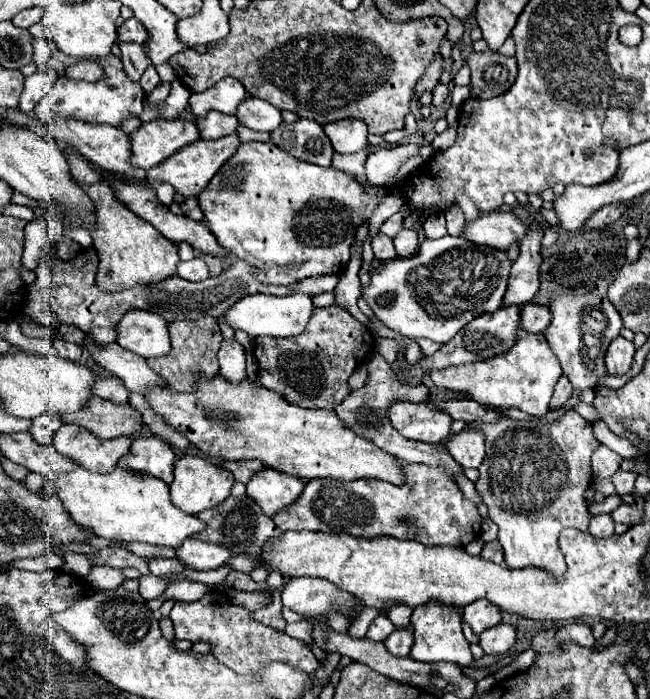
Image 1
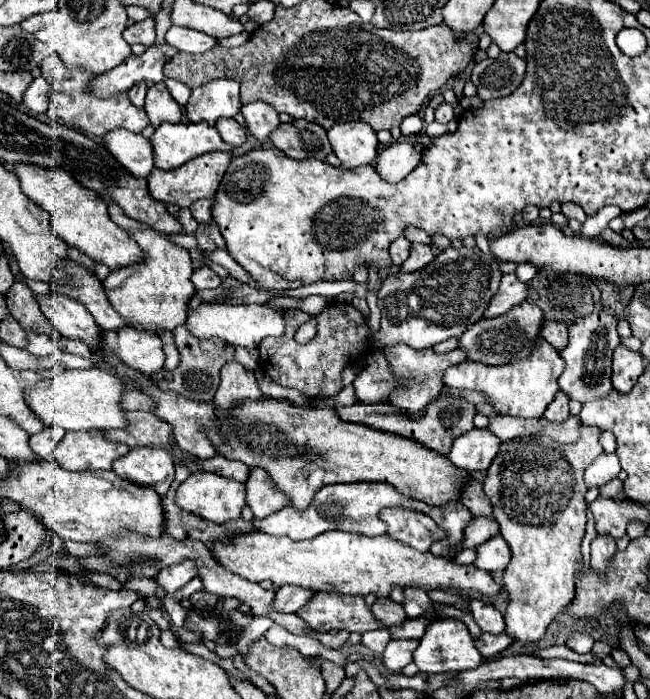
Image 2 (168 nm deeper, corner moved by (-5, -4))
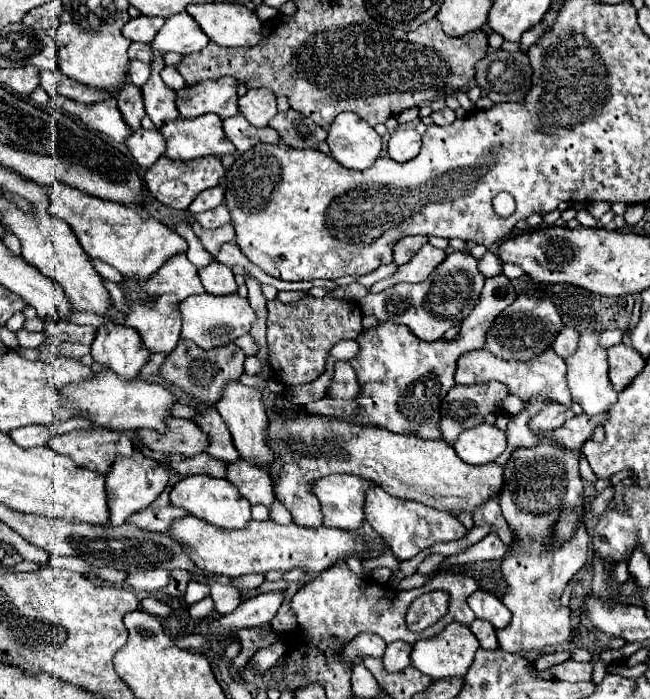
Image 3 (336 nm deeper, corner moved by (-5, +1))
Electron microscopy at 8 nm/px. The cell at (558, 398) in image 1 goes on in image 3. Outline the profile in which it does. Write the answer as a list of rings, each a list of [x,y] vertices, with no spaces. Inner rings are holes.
[[[553,402],[551,406],[543,408],[539,414],[535,414],[529,420],[529,428],[533,432],[553,432],[555,428],[561,428],[561,424],[571,416],[571,410],[563,404]]]

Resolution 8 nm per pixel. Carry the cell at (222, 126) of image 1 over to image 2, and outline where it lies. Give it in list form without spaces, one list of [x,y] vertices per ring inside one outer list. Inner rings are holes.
[[[219,119],[215,123],[215,129],[221,133],[221,139],[231,145],[243,145],[245,143],[245,129],[235,119]]]

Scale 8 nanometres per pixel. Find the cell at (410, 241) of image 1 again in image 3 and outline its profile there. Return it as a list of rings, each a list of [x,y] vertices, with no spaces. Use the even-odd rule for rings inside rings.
[[[425,244],[409,264],[405,266],[399,266],[399,272],[387,280],[381,280],[377,284],[371,286],[371,292],[381,292],[393,284],[399,284],[399,282],[421,282],[421,280],[427,280],[429,274],[445,260],[445,252],[439,250],[439,248],[433,248],[431,244]]]

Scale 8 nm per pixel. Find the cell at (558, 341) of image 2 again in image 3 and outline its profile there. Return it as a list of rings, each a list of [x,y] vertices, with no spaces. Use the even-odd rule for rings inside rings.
[[[565,326],[559,336],[555,338],[553,342],[553,350],[561,356],[561,358],[567,358],[569,354],[573,354],[577,350],[577,344],[579,344],[579,332],[575,328],[569,328]]]

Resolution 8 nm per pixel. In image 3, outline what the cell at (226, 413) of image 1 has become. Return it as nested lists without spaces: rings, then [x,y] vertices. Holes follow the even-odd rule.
[[[283,414],[271,416],[267,444],[283,462],[283,470],[275,482],[275,496],[289,508],[293,522],[307,528],[323,526],[319,500],[309,492],[309,486],[329,474],[357,474],[395,498],[415,500],[455,514],[473,512],[485,500],[497,496],[505,484],[503,466],[495,462],[483,466],[465,464],[443,440],[423,440],[377,426],[355,426],[339,418],[305,414],[293,418]]]

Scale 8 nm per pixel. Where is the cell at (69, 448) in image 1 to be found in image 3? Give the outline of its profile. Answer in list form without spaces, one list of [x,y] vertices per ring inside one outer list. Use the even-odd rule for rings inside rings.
[[[95,428],[53,436],[49,440],[49,446],[59,454],[71,456],[77,466],[99,472],[103,476],[109,472],[117,456],[133,454],[133,442],[123,432]]]

